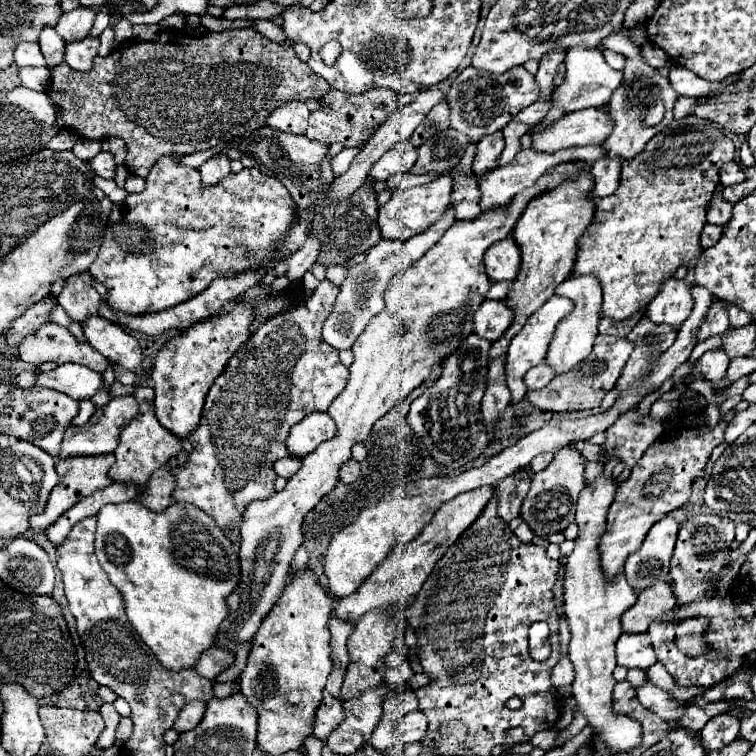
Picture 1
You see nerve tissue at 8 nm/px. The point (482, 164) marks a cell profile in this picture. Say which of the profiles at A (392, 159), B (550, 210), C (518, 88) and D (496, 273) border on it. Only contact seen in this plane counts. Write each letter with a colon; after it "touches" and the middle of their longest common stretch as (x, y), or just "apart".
A: apart
B: apart
C: touches (490, 134)
D: apart

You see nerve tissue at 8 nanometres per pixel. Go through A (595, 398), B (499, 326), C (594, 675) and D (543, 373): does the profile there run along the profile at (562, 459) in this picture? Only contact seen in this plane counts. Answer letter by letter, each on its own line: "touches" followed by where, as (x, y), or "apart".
A: apart
B: apart
C: touches (576, 501)
D: apart

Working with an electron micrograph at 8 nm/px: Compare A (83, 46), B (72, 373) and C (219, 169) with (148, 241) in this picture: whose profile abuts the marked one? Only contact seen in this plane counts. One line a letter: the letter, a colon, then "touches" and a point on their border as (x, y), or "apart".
A: apart
B: apart
C: touches (213, 184)

